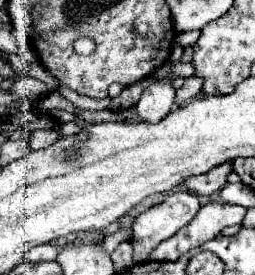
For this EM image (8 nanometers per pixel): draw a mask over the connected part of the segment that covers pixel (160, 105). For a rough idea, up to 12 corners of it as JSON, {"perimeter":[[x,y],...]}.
{"perimeter":[[151,84],[135,106],[141,122],[171,112],[171,84]]}

